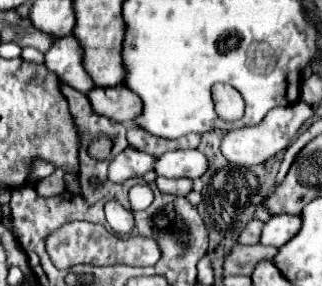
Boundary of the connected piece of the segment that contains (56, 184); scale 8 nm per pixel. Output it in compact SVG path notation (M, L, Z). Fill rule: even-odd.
M57 168L51 176L47 176L43 180L37 180L37 184L35 184L37 194L41 194L41 196L55 196L55 194L63 192L65 190L65 180L63 178L65 178L65 172Z

